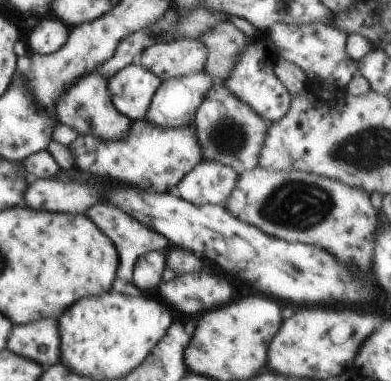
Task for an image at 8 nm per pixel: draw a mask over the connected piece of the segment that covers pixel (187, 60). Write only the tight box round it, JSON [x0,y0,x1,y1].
[140,38,207,81]

